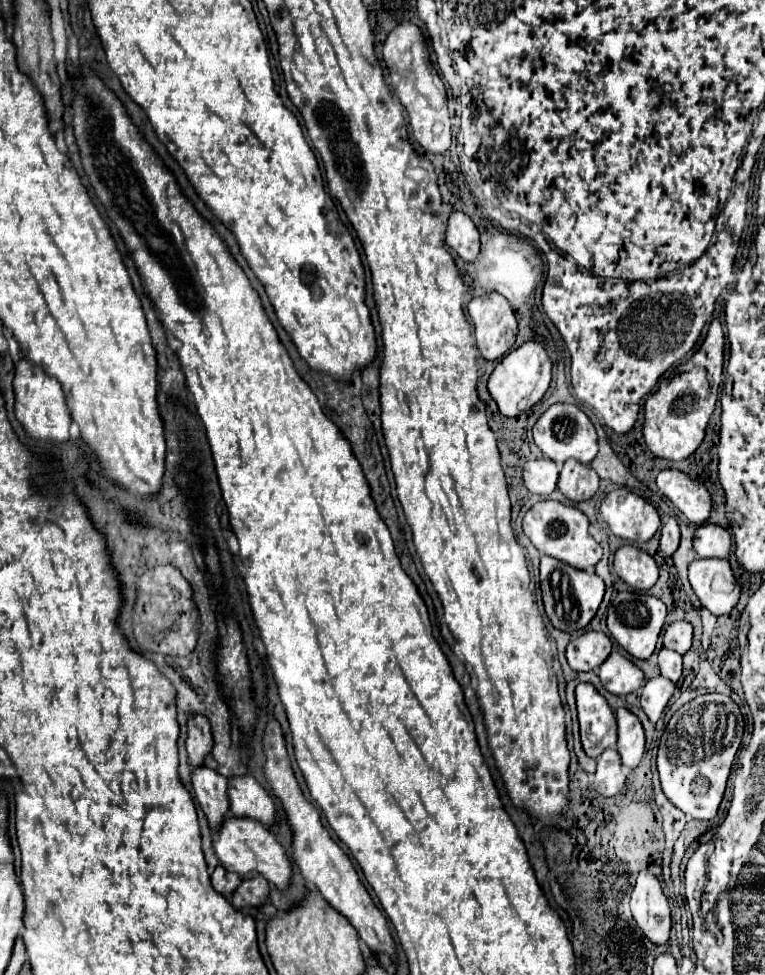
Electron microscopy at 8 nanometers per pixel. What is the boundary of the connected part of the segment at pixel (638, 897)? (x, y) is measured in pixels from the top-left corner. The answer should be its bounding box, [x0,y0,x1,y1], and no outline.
[630,871,670,945]

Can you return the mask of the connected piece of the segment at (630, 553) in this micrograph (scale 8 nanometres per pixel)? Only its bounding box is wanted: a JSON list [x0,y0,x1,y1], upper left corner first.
[614,545,658,591]

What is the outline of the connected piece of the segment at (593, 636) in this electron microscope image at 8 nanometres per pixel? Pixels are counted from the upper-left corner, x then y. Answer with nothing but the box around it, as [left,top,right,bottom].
[566,631,612,671]

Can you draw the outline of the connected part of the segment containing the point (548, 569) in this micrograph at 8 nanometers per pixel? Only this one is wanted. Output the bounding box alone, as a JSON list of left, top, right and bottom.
[540,555,604,631]

